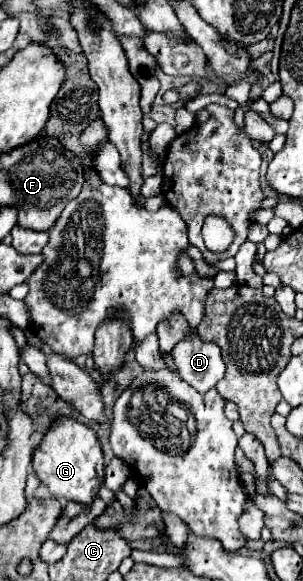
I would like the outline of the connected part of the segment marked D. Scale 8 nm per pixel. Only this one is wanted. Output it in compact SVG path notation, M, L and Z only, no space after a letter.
M190 328L188 334L174 346L172 360L180 378L184 378L198 392L214 388L224 376L220 346L214 342L204 342L194 328Z

